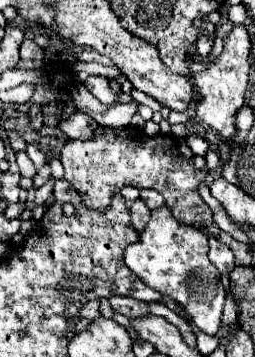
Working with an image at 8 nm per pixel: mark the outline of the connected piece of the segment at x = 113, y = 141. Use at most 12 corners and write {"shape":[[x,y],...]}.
{"shape":[[98,127],[60,151],[64,179],[104,211],[116,189],[156,189],[204,229],[206,171],[174,137]]}

